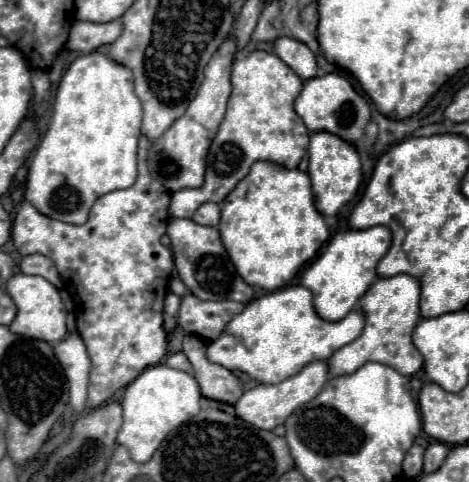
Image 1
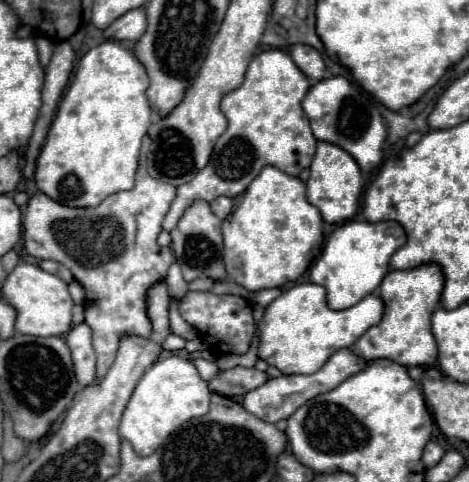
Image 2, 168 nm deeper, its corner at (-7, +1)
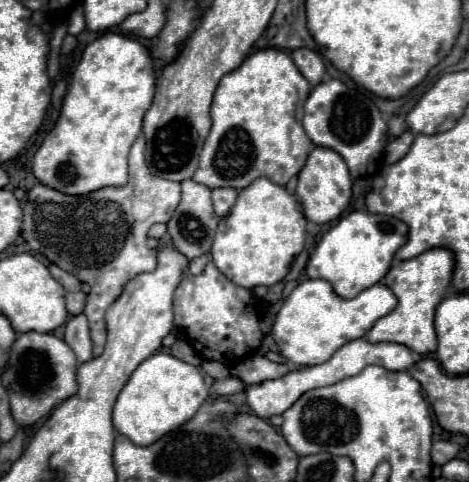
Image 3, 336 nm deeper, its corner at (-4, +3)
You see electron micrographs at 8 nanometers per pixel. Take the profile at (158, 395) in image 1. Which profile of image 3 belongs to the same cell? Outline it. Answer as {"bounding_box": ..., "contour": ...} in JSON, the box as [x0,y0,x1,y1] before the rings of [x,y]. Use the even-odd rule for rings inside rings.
{"bounding_box":[112,351,210,445],"contour":[[[160,351],[144,359],[122,387],[112,413],[114,427],[136,445],[152,445],[164,433],[178,429],[184,421],[190,421],[208,397],[210,389],[206,387],[198,367]]]}

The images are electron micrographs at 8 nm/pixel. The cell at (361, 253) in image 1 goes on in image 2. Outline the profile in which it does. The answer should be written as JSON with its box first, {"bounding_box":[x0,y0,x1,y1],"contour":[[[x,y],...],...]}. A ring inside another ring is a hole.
{"bounding_box":[311,221,405,311],"contour":[[[349,221],[339,225],[325,243],[321,257],[311,267],[311,281],[327,289],[327,305],[335,311],[353,307],[359,299],[375,293],[389,271],[391,255],[405,243],[405,231],[397,221]]]}

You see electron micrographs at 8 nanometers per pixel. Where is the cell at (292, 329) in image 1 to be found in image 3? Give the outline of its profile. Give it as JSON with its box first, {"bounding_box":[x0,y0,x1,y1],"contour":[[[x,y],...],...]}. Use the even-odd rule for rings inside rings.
{"bounding_box":[272,279,396,367],"contour":[[[306,279],[290,293],[282,309],[278,311],[272,327],[272,337],[286,361],[300,367],[320,365],[348,341],[364,337],[378,319],[382,319],[396,307],[396,303],[396,295],[384,283],[372,285],[354,299],[344,299],[334,293],[328,281]]]}

